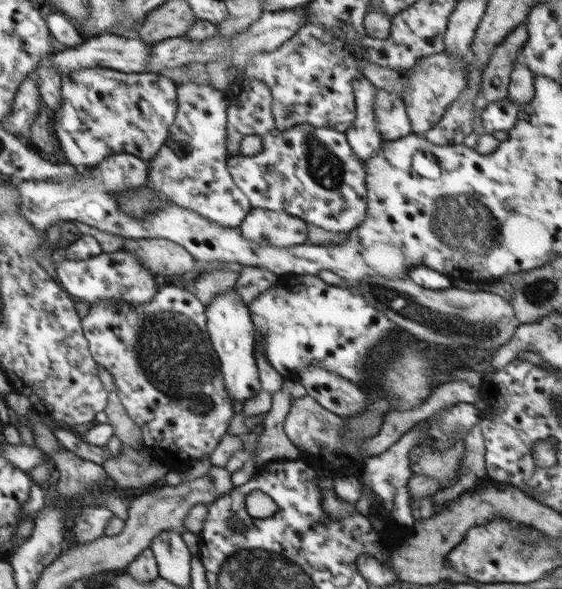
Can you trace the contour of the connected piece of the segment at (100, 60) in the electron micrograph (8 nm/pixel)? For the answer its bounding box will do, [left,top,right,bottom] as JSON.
[52,34,150,79]

